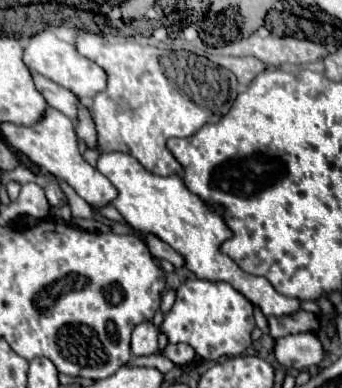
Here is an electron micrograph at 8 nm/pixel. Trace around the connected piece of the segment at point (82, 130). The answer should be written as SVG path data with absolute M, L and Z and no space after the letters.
M79 104L79 108L83 108L83 116L79 116L79 120L75 122L75 132L77 132L77 136L81 140L87 142L87 146L95 146L95 142L97 142L95 124L93 124L93 120L89 116L89 110L83 104Z

